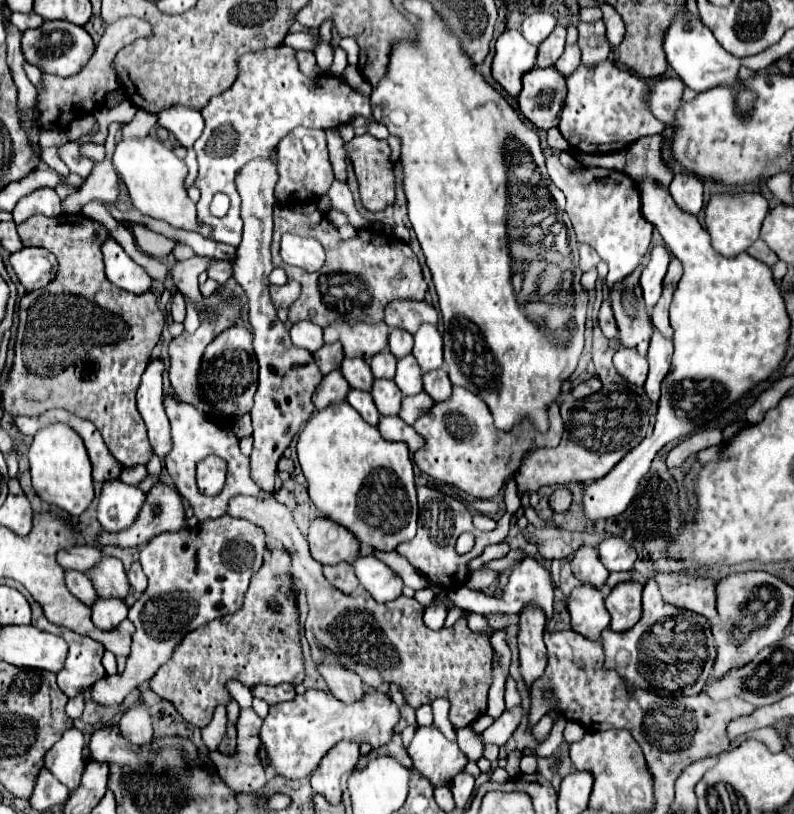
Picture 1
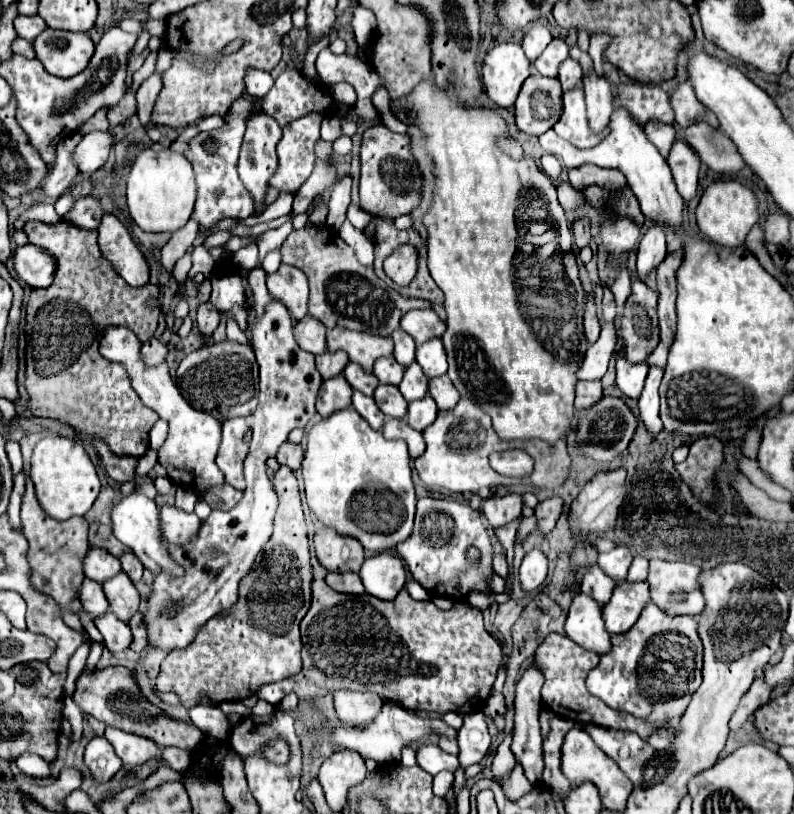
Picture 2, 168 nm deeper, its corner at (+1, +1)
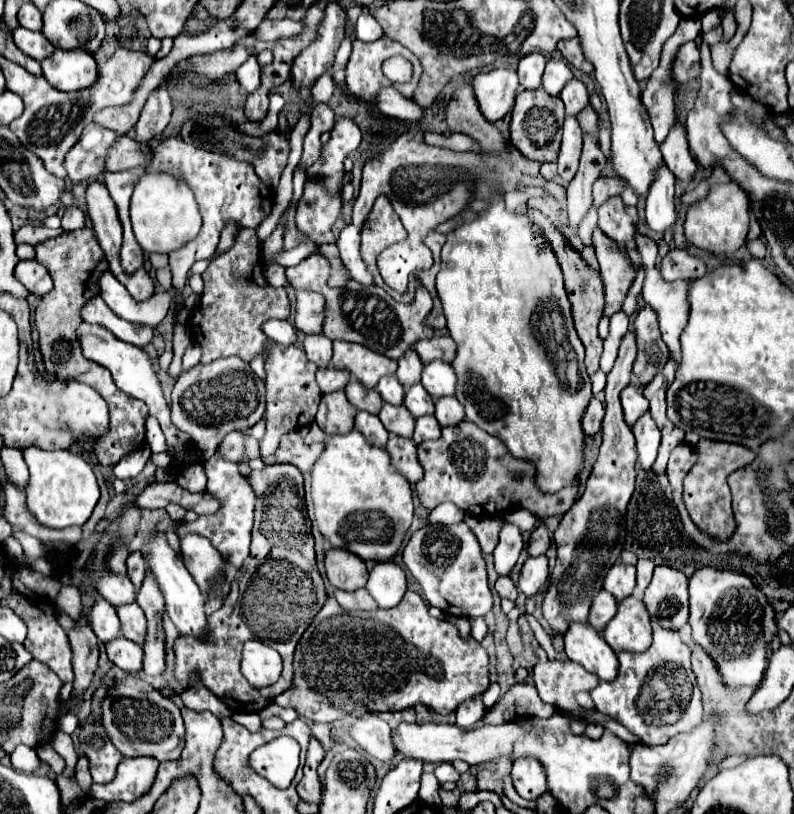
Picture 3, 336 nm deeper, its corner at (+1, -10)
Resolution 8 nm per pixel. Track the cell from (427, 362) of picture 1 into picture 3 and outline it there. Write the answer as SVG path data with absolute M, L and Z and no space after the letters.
M436 359L428 365L424 365L420 383L432 395L432 399L440 399L444 395L454 395L456 375L454 375L450 363L446 363L442 359Z

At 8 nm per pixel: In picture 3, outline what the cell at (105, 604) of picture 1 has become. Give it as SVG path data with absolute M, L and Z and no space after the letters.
M122 635L106 643L106 655L126 673L138 673L142 669L142 647Z

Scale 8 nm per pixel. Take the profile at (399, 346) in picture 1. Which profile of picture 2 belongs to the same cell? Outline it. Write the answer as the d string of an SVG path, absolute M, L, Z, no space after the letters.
M398 330L398 332L394 332L392 340L394 340L394 346L396 346L394 348L396 362L402 364L402 366L410 366L414 362L414 352L416 352L416 344L414 344L412 336L406 334L404 330Z

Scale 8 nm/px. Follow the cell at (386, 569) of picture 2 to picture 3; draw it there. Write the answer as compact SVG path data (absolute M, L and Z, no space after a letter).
M392 561L376 563L370 571L366 589L370 597L378 603L378 607L392 609L402 601L406 593L406 573L400 565Z

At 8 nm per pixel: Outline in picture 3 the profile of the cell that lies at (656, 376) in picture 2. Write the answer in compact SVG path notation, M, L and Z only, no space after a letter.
M646 411L638 421L636 425L632 427L632 433L636 437L636 451L638 451L638 465L642 469L650 469L654 459L656 459L656 453L658 453L658 447L660 447L660 431L650 415L650 411Z

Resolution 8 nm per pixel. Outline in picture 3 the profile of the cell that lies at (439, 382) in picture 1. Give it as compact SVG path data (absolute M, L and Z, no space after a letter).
M442 397L436 401L436 419L444 425L458 425L464 419L464 407L458 403L456 397Z

